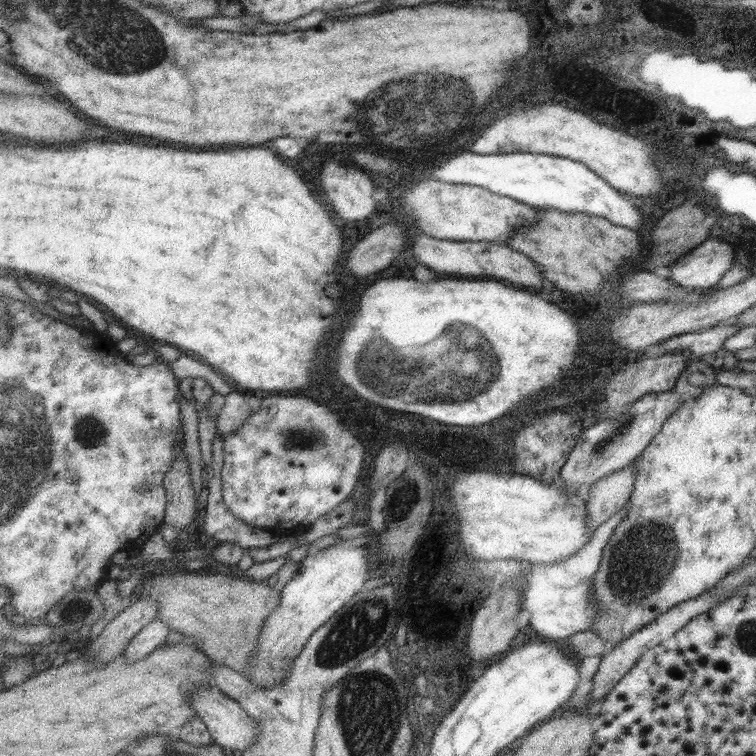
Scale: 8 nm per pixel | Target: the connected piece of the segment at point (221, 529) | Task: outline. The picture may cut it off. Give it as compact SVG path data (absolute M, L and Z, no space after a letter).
M218 431L215 432L214 438L211 445L211 462L208 464L207 470L205 470L206 475L206 488L205 488L205 507L204 507L204 520L201 527L201 533L203 533L209 540L218 540L219 542L231 542L235 545L239 545L242 549L247 547L266 547L270 544L275 544L277 538L267 532L267 530L262 530L261 528L254 528L253 526L248 526L244 522L240 522L235 519L227 506L223 504L221 500L221 480L220 480L220 469L222 467L223 460L223 444L222 439Z

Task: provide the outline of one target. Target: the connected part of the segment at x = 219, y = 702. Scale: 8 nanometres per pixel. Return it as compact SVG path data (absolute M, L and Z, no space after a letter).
M201 688L195 692L195 696L191 696L189 704L197 712L199 720L204 722L210 737L213 738L212 744L219 745L226 752L233 750L243 752L243 750L247 750L249 744L253 744L257 740L259 727L249 715L245 714L245 710L237 702L221 692L217 688Z

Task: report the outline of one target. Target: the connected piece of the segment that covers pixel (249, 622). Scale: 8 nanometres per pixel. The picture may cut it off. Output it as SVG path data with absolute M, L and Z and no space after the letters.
M194 571L146 576L137 587L137 599L149 597L157 601L155 619L163 621L169 630L180 632L189 643L195 643L195 647L210 660L241 675L246 674L249 654L255 650L265 618L279 606L281 596L267 584L243 576L200 575Z

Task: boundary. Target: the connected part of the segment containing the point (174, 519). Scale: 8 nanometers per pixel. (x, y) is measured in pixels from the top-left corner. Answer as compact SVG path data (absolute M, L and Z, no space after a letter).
M181 452L176 460L171 462L171 468L165 472L161 483L166 492L163 522L173 526L179 533L194 522L195 504L197 504L195 492L191 486L189 462L184 452Z

